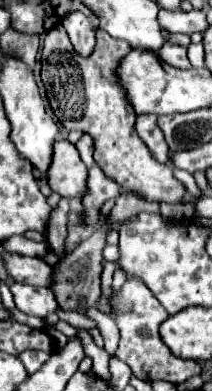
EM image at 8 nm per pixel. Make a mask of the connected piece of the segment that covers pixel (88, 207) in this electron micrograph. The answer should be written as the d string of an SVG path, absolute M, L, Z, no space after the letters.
M92 167L90 169L90 179L88 179L88 191L90 191L90 195L86 195L86 199L82 199L86 225L96 225L100 221L98 207L106 199L118 197L120 195L120 185L116 181L112 181L110 177L106 177L100 167Z

